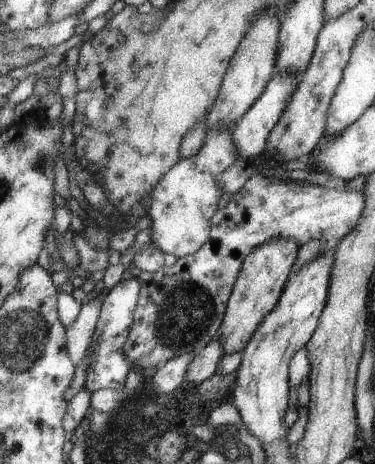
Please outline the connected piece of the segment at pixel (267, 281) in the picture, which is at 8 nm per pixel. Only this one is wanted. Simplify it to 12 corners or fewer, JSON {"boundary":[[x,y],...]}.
{"boundary":[[272,238],[244,259],[219,329],[242,352],[279,304],[299,254]]}

